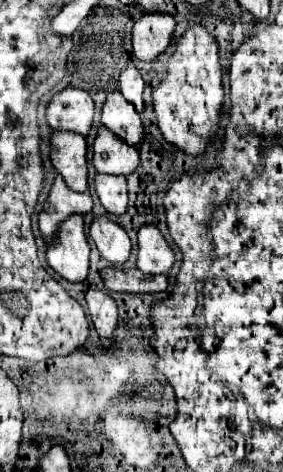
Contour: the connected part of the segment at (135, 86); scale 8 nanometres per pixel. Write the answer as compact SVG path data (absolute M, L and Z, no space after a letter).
M128 62L126 70L120 76L120 92L126 100L130 100L134 104L136 112L144 112L144 100L142 100L144 80L132 62Z

